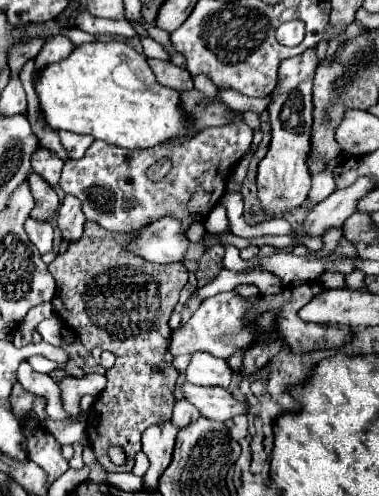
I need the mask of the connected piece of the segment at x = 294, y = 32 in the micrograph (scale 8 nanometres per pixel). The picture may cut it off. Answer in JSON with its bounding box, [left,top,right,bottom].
[275,22,305,46]

